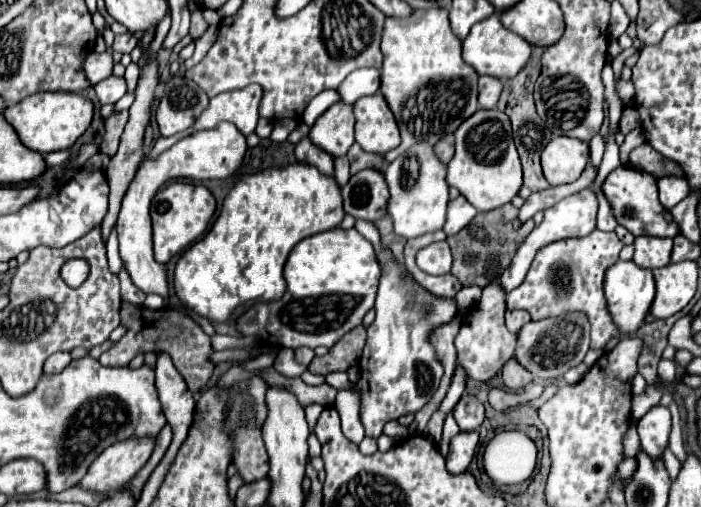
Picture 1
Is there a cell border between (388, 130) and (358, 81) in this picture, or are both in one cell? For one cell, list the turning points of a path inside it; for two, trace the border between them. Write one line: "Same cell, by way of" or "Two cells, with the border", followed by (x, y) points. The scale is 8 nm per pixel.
Two cells, with the border (352, 105), (354, 102), (356, 102), (358, 98), (364, 96), (371, 96), (372, 94), (376, 94), (376, 92), (379, 91)

